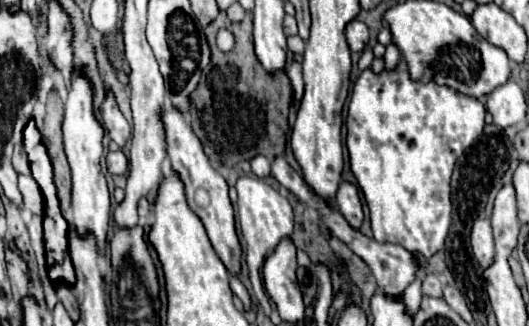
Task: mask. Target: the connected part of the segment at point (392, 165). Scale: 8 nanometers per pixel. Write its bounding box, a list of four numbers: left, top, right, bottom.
[348,65,486,257]

